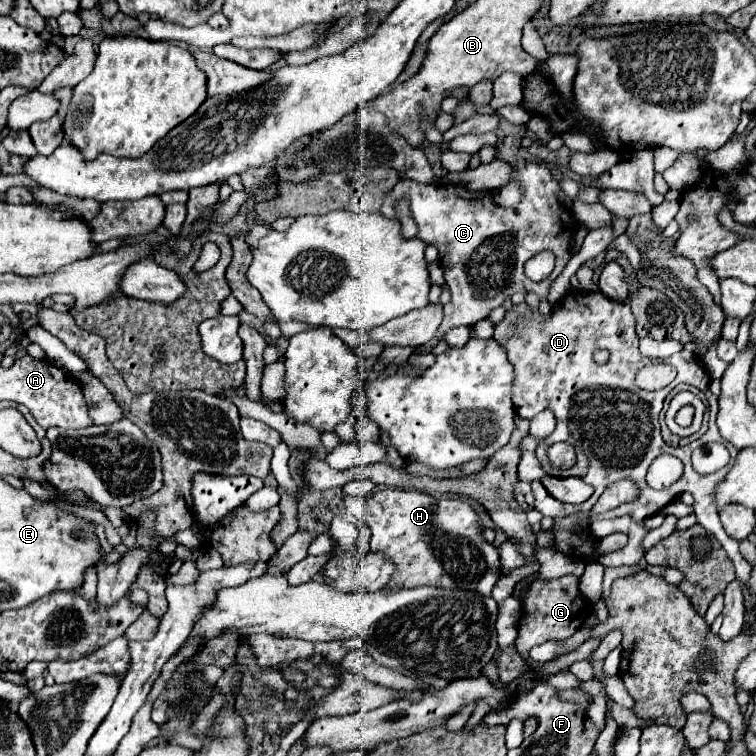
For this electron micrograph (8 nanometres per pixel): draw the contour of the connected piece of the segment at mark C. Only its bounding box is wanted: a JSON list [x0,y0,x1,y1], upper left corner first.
[379,160,577,354]

